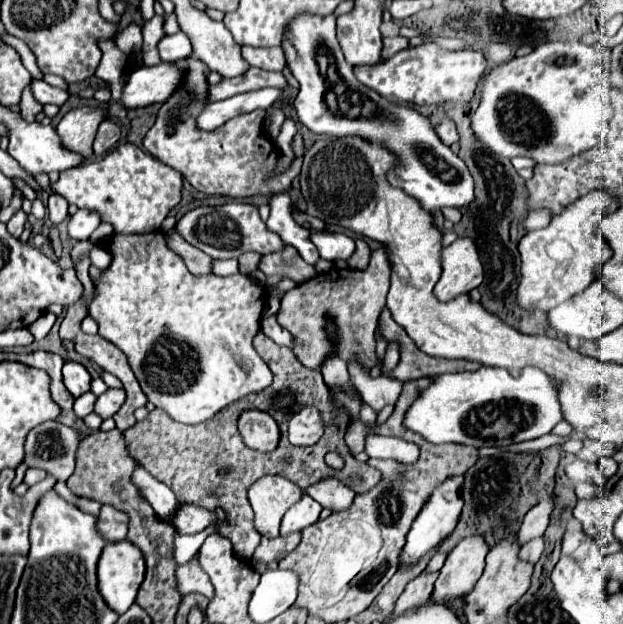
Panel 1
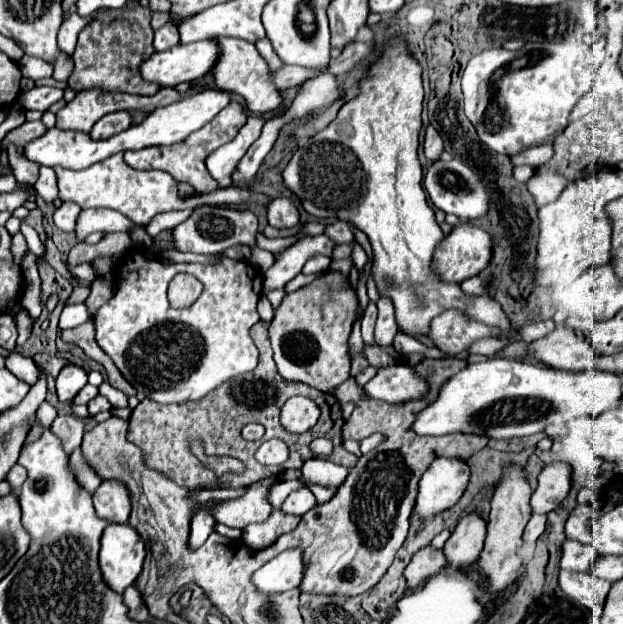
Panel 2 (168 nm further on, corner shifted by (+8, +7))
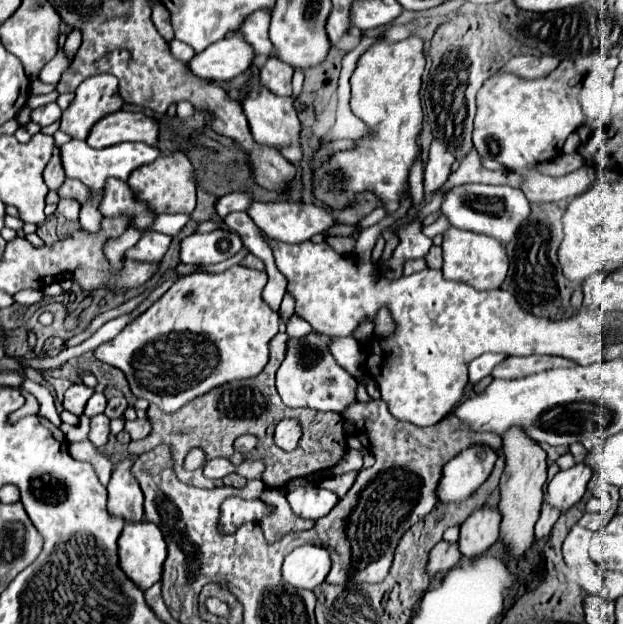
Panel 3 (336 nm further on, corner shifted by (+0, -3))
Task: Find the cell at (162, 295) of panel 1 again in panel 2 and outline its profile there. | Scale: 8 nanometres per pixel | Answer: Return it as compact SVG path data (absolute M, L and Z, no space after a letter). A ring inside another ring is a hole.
M143 252L129 254L123 264L119 266L119 280L115 296L103 304L103 308L95 314L95 340L99 348L115 362L123 378L137 390L143 392L147 398L159 404L179 404L189 400L199 400L203 394L211 392L215 386L227 382L237 374L251 372L257 366L257 346L253 344L249 330L261 318L257 314L257 302L261 298L261 270L255 266L223 258L217 266L205 264L171 264L163 266L157 258L147 260ZM179 272L187 272L203 282L201 296L185 310L171 308L167 300L167 286L171 278Z

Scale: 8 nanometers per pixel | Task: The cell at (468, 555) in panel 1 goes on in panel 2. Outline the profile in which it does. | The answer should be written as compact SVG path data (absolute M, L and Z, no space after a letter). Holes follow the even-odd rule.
M469 512L461 516L455 530L451 532L449 540L443 546L447 554L447 564L453 570L471 566L483 550L485 534L487 534L487 522L481 518L479 512Z

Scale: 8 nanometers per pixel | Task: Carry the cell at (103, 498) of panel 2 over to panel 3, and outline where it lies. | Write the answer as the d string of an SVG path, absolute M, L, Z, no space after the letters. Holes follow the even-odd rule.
M123 460L115 466L111 474L111 482L107 484L109 502L107 510L111 516L119 516L125 522L141 522L143 520L143 492L131 474L131 462Z

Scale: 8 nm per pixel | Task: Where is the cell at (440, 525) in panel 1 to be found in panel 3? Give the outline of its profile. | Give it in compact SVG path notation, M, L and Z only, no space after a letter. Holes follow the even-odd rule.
M471 446L443 466L437 498L441 502L461 502L477 492L489 478L497 460L495 450L487 446Z

